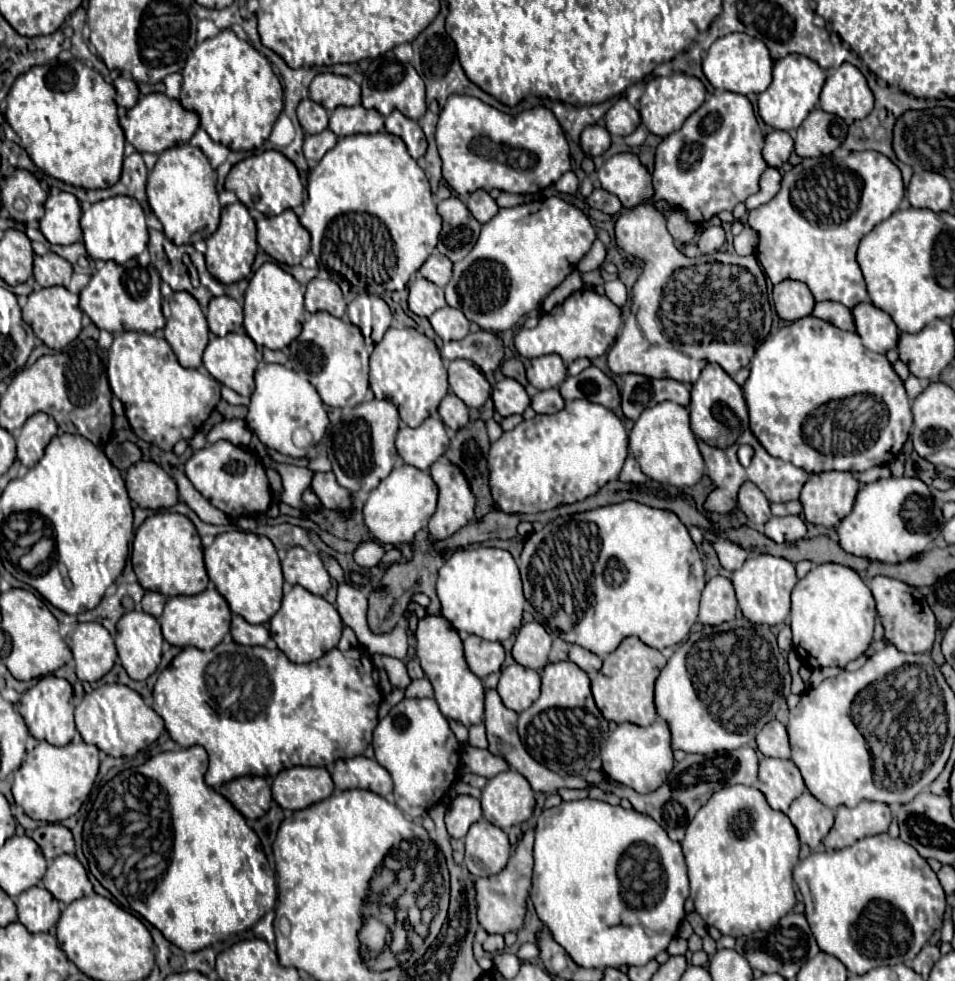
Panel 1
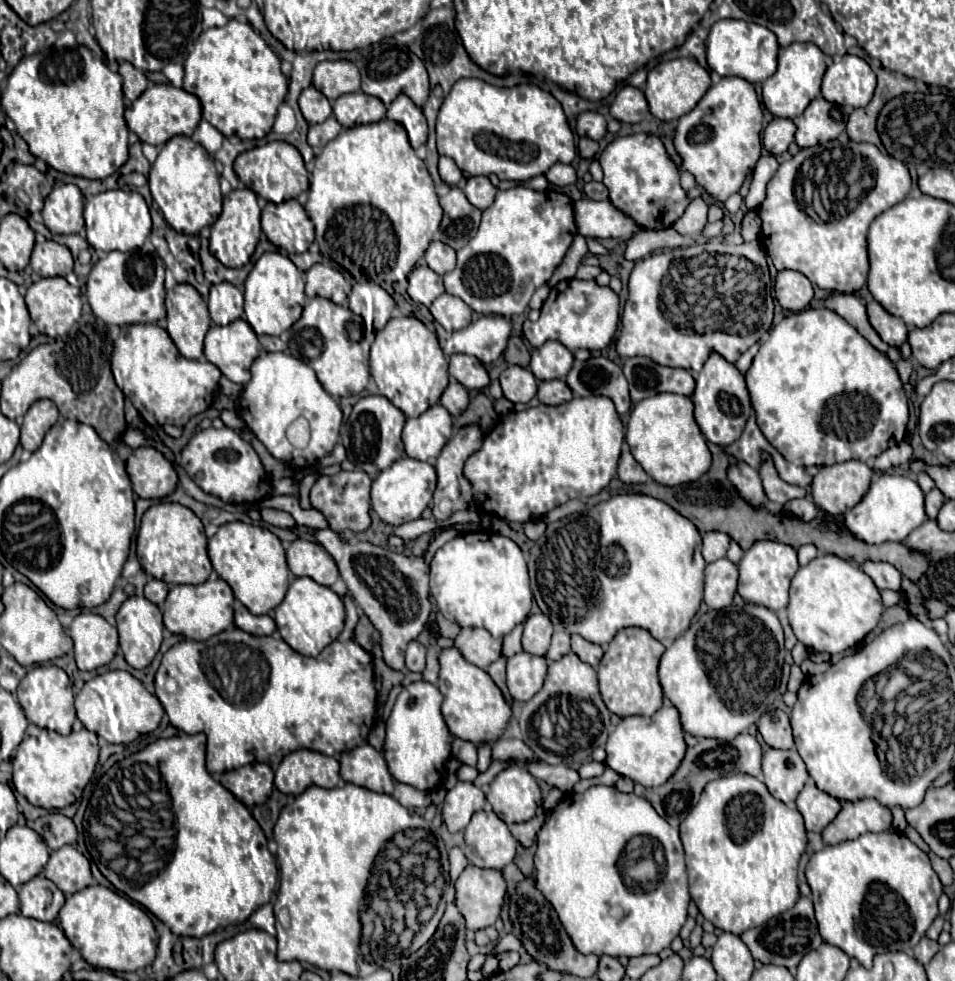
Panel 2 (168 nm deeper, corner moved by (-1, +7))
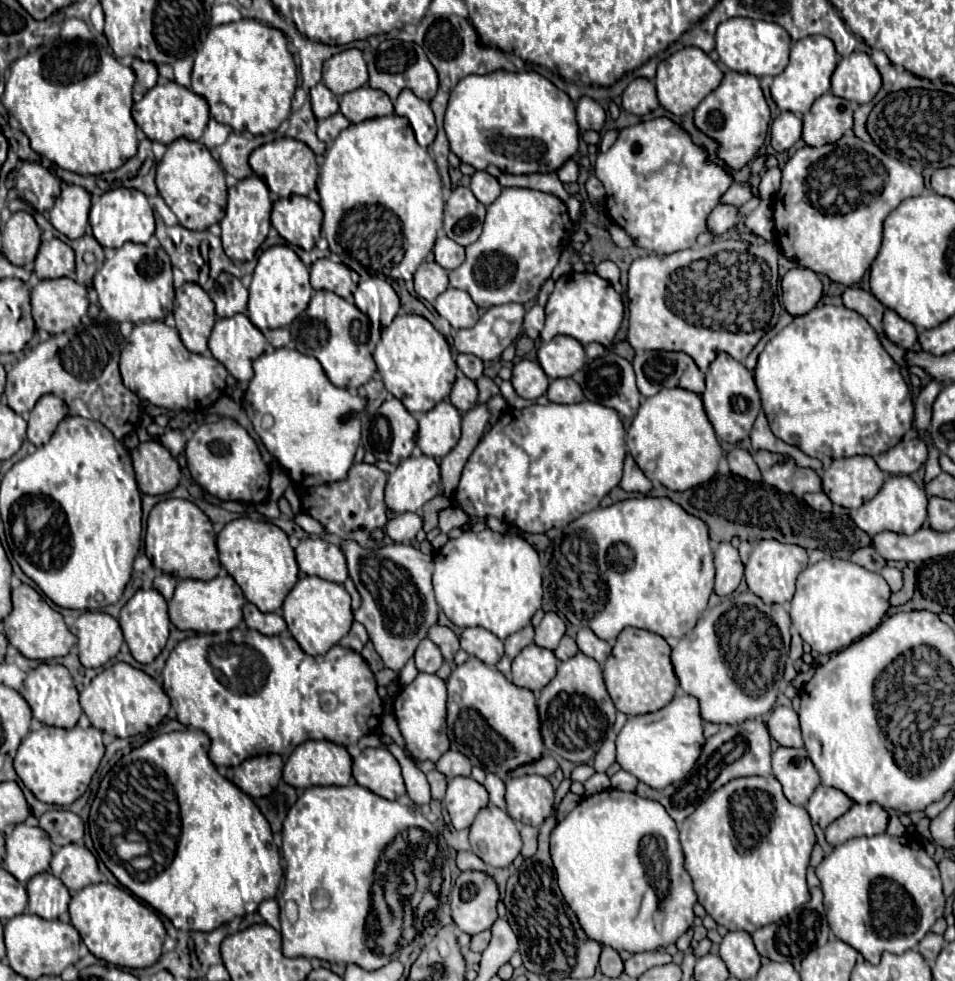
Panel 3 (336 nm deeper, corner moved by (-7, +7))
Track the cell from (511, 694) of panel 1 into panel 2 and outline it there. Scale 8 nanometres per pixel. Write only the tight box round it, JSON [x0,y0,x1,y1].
[506,652,546,702]

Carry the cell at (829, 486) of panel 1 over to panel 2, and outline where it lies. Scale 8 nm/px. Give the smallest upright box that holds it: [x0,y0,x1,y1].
[812,460,872,516]

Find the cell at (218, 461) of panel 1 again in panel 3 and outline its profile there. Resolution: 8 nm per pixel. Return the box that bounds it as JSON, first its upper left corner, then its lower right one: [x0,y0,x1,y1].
[186,418,268,502]

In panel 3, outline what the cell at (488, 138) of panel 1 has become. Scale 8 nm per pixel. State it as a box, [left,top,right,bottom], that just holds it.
[444,70,580,174]

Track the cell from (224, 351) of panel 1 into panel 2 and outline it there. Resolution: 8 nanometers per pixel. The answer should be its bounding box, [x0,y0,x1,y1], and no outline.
[204,320,258,384]

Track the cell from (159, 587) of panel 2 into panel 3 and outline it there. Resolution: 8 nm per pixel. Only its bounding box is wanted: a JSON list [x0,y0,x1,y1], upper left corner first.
[154,574,176,600]

